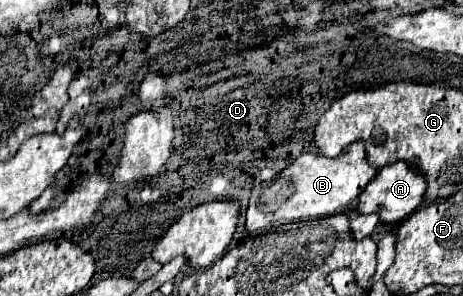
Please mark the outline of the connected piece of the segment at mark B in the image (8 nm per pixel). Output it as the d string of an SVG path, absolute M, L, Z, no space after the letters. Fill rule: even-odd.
M362 141L348 145L336 159L328 159L320 153L302 153L292 165L276 173L270 181L254 187L246 211L246 229L258 231L274 223L292 223L346 211L352 203L356 203L356 199L376 177L376 173L378 169L366 159Z

